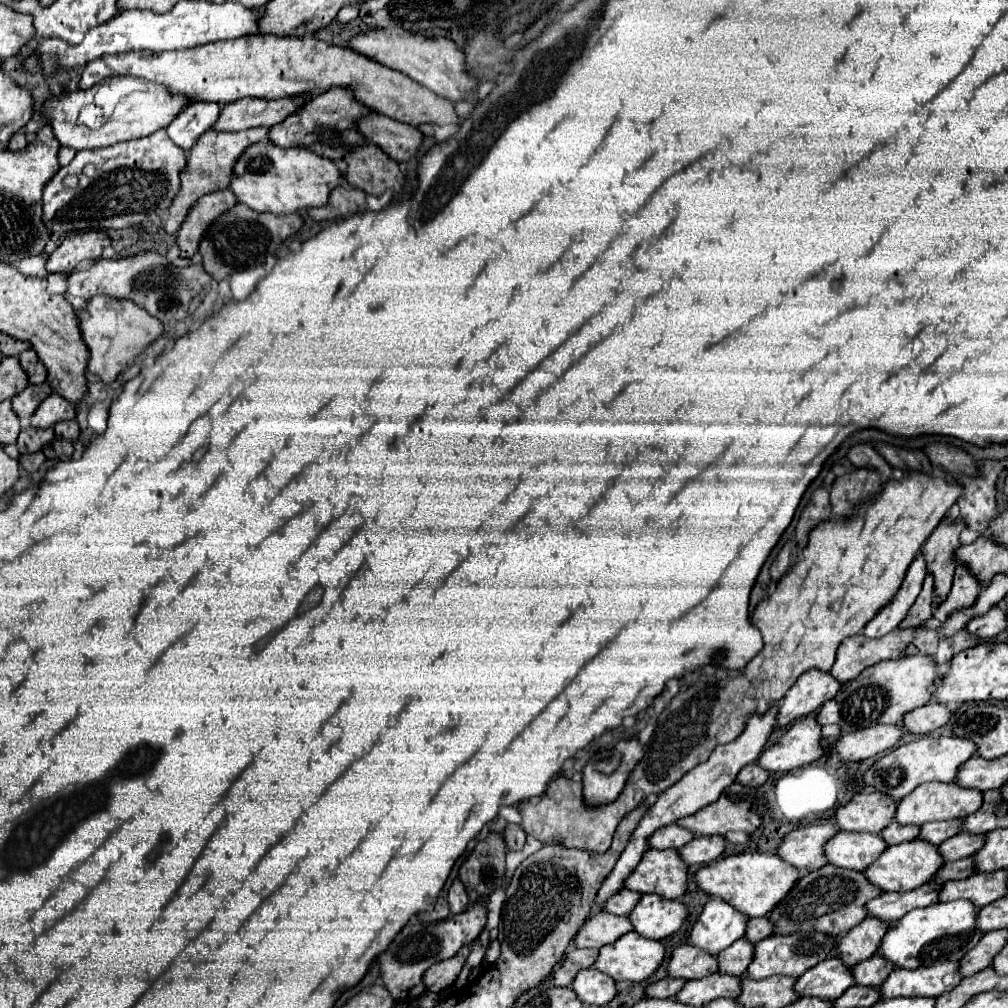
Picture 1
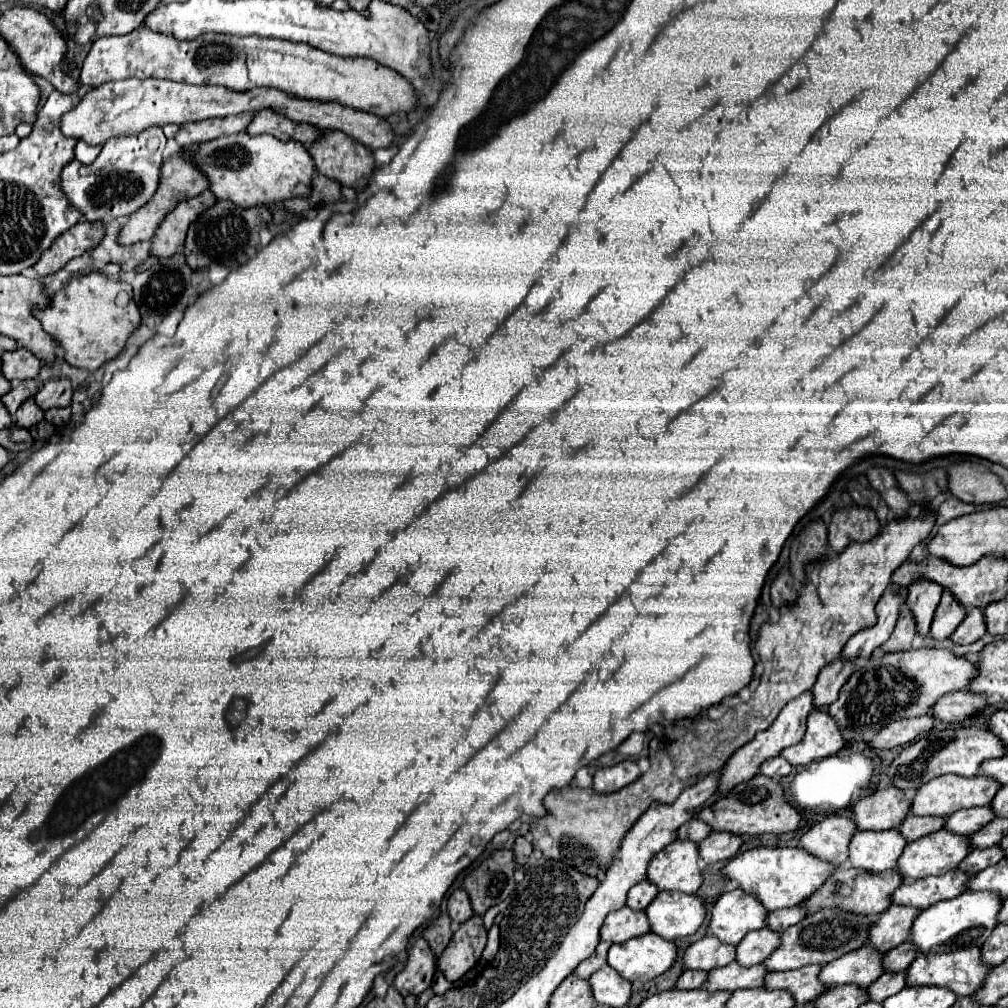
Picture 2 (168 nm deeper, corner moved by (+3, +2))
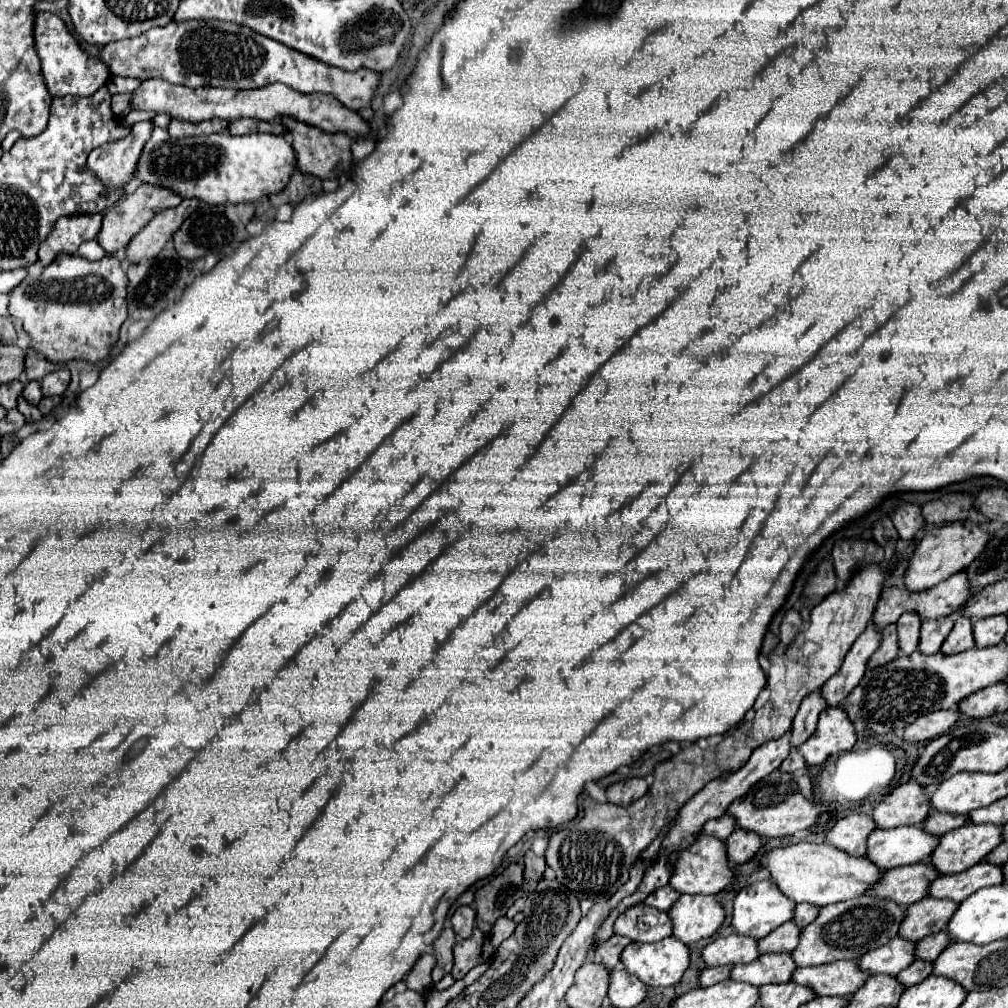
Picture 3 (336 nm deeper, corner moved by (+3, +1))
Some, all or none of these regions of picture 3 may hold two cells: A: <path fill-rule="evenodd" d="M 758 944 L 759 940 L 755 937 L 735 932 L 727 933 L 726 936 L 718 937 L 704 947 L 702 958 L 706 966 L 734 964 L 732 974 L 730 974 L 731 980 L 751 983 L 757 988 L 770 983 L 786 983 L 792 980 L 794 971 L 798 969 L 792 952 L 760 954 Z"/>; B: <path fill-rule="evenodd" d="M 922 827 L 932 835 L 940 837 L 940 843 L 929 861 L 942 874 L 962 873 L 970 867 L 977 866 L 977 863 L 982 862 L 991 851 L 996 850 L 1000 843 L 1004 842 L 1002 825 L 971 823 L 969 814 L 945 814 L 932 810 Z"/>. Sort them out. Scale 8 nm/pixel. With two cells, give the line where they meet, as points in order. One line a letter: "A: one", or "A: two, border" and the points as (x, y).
A: two, border (760, 954), (755, 961), (734, 964)
B: two, border (969, 822), (949, 830), (940, 837)

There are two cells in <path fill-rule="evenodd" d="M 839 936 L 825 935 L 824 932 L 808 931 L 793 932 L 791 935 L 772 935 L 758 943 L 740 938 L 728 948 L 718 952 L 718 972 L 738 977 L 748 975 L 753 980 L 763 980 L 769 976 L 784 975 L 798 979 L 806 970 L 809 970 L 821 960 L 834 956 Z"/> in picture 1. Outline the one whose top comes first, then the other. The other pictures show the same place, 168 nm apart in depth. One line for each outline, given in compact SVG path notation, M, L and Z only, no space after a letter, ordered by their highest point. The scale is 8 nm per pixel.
M808 931L793 932L791 935L772 935L755 943L755 955L748 965L746 975L753 980L763 980L769 976L784 975L798 979L806 970L809 970L821 960L834 956L839 936L825 935L824 932Z
M745 938L733 942L728 948L718 952L718 972L738 977L747 973L748 965L755 955L755 943Z

